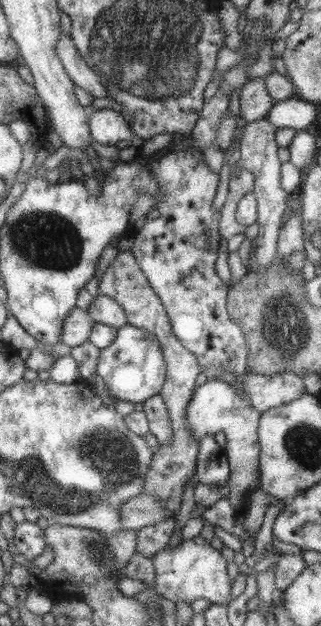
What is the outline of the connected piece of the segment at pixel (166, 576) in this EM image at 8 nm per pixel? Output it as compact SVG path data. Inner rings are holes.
M200 535L189 540L183 540L174 548L167 549L167 547L165 547L163 550L157 551L150 559L155 572L153 580L153 584L155 585L153 589L158 596L171 600L173 603L179 600L181 600L181 602L191 603L198 598L205 598L207 602L221 604L224 607L232 600L231 595L229 595L232 583L229 581L225 571L225 558L221 557L221 553L213 549L210 542L203 539Z

